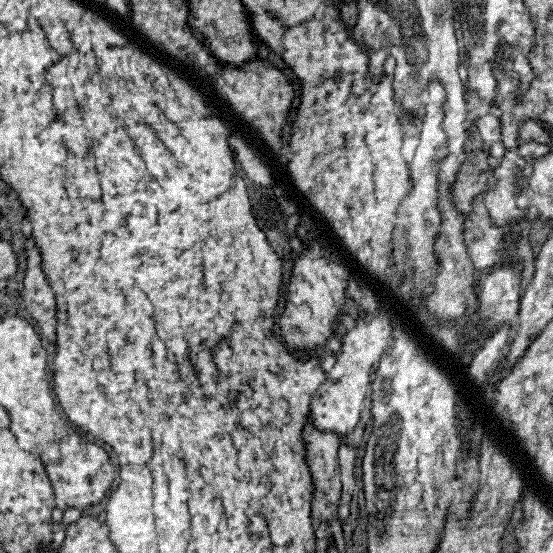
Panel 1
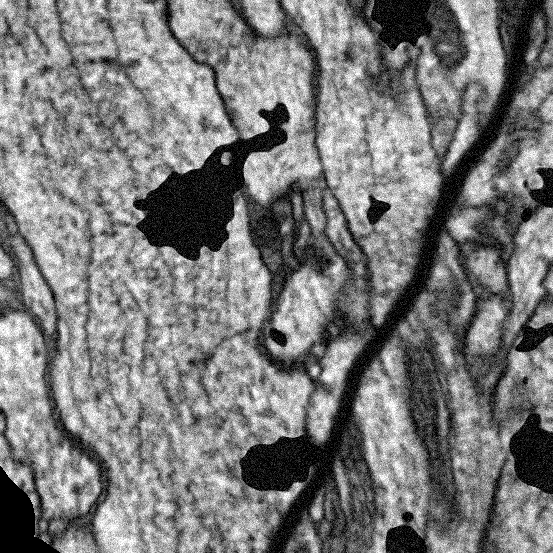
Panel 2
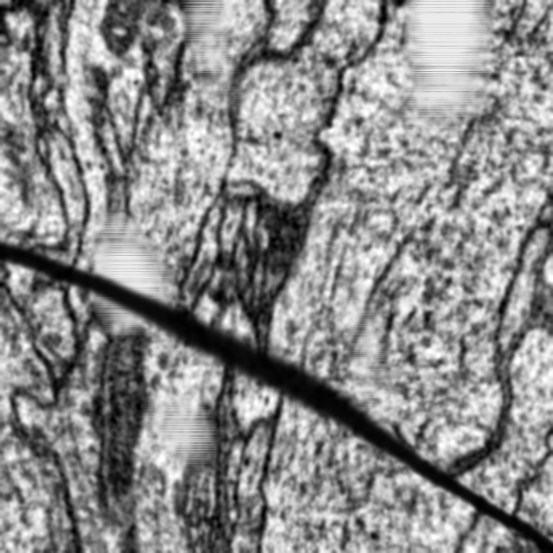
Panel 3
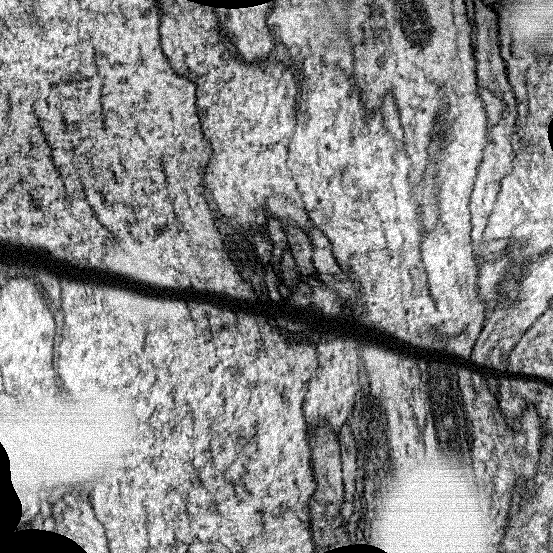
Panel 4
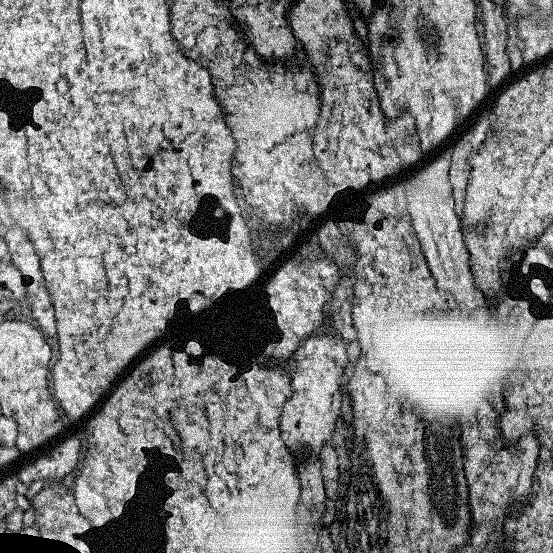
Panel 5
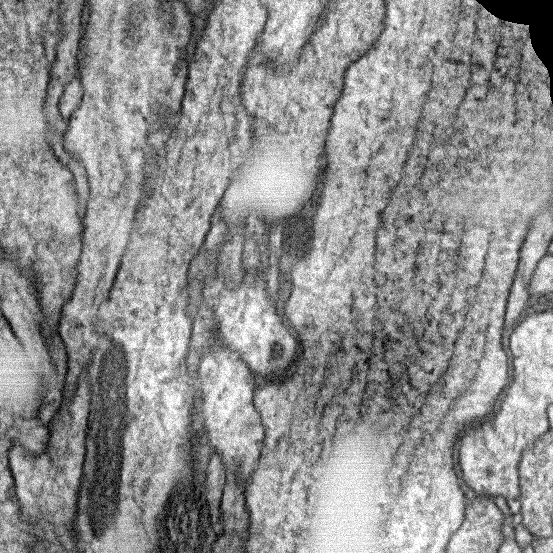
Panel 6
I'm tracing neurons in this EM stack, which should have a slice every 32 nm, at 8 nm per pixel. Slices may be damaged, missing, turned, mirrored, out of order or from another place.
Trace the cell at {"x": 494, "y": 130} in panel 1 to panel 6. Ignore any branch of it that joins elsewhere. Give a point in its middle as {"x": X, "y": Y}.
{"x": 72, "y": 97}

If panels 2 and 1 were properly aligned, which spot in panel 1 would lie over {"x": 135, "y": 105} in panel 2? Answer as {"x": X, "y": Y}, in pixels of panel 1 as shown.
{"x": 143, "y": 92}

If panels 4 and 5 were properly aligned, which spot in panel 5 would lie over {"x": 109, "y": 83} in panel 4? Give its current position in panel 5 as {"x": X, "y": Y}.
{"x": 119, "y": 71}

